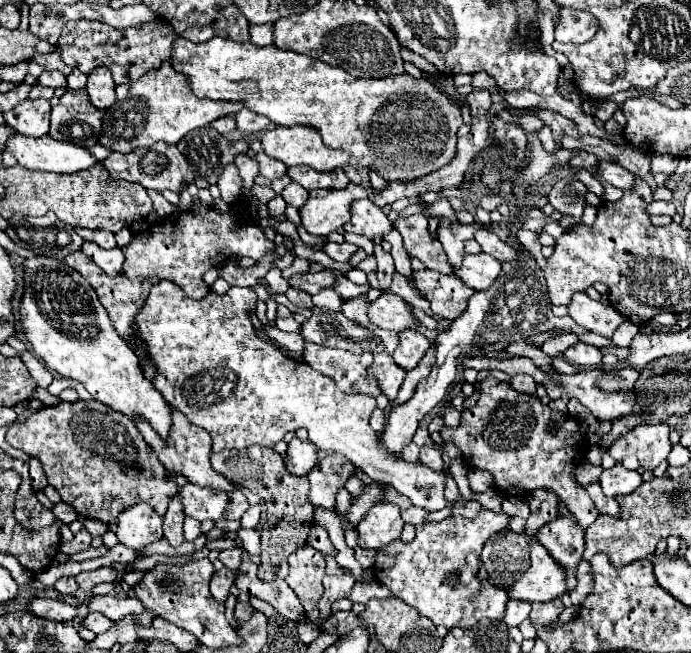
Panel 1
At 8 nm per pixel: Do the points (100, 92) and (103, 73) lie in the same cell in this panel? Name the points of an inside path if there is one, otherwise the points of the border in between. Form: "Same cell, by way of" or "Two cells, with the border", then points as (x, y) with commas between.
Same cell, by way of (98, 83)

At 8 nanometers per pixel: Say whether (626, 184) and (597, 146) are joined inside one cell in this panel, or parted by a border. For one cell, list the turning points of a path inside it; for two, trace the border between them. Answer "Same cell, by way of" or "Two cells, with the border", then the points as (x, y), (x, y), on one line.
Two cells, with the border (601, 161), (610, 161), (616, 162), (616, 164), (621, 164), (624, 168), (626, 168), (626, 170), (629, 170), (637, 178)

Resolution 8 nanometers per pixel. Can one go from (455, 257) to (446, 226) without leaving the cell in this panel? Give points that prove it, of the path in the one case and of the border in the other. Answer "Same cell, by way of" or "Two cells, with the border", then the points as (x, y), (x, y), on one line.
Same cell, by way of (448, 242)

